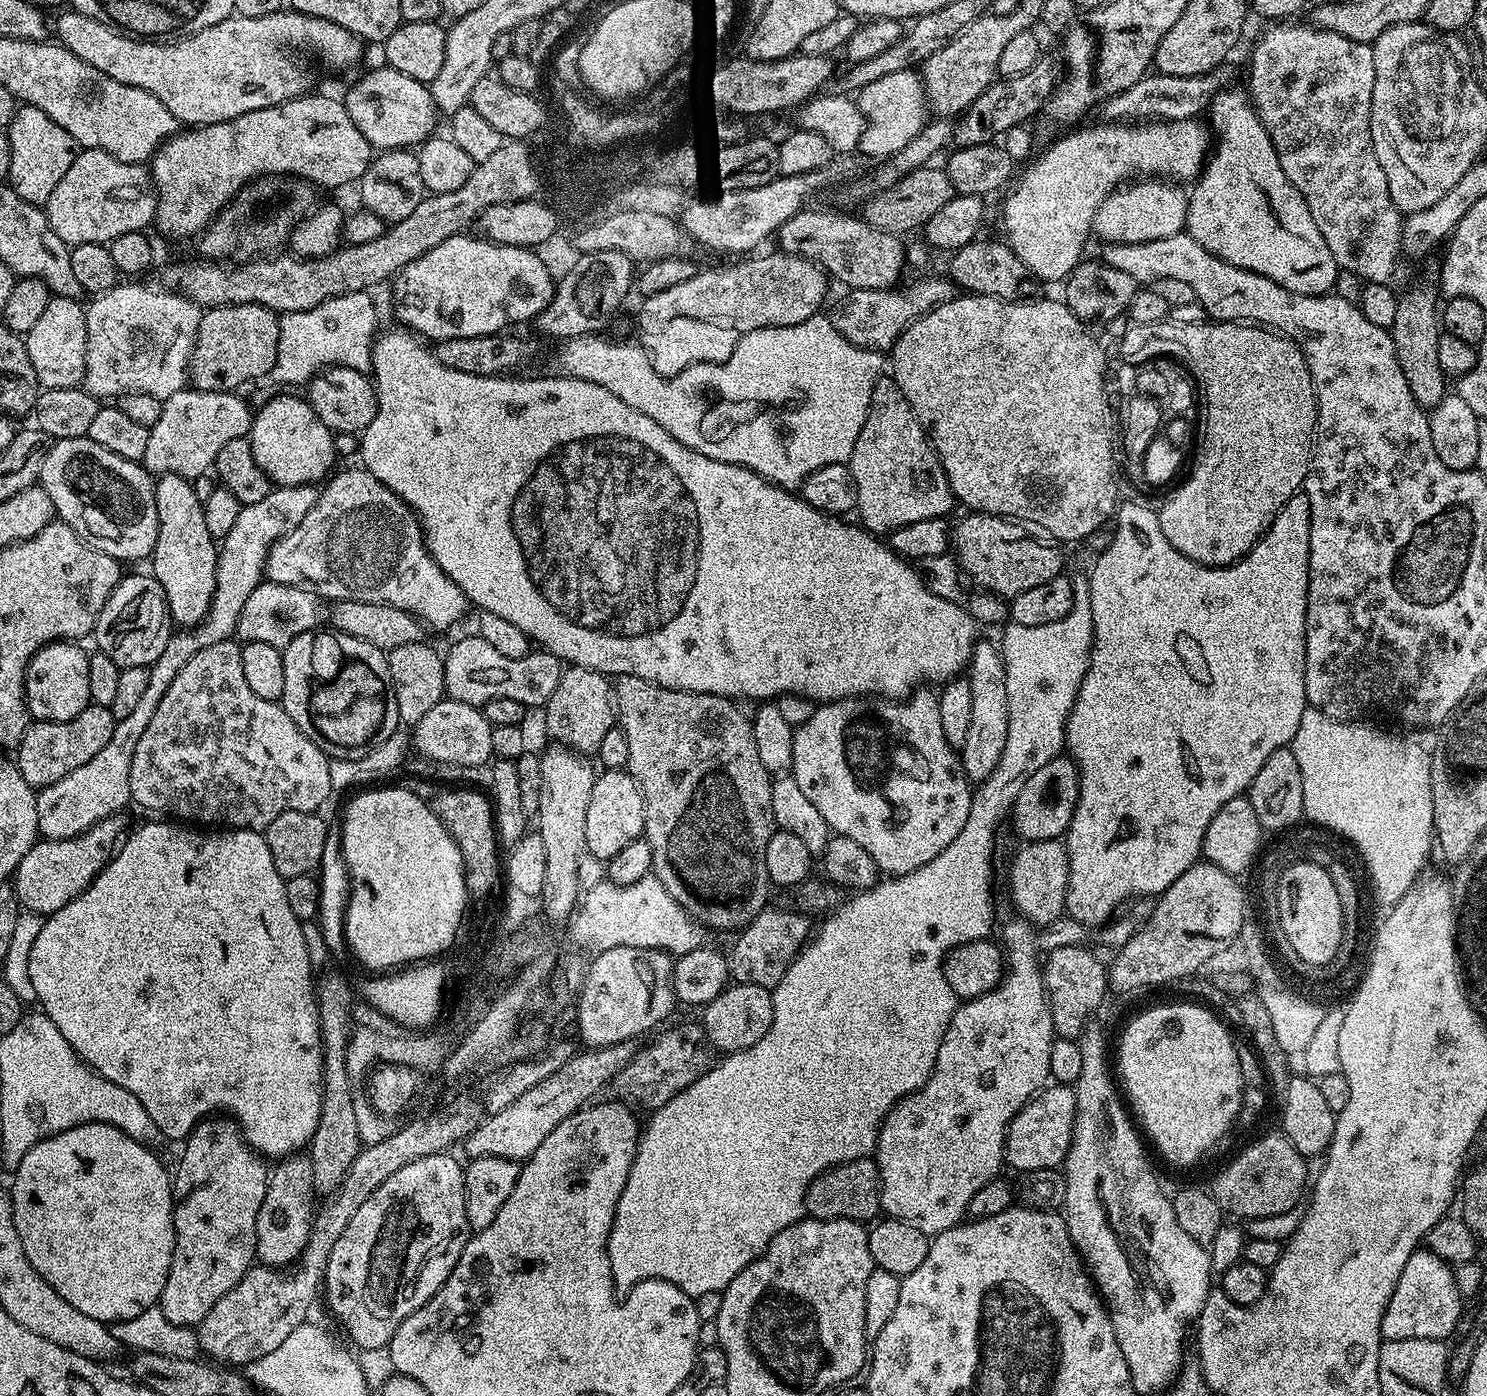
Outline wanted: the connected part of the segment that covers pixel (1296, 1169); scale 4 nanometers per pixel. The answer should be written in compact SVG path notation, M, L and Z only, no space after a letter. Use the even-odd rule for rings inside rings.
M1264 1136L1244 1148L1210 1184L1210 1191L1225 1213L1244 1216L1245 1221L1277 1216L1293 1211L1300 1195L1310 1184L1307 1159L1289 1142L1287 1136Z

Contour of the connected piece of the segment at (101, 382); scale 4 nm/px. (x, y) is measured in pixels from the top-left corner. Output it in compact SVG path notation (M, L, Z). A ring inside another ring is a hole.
M118 282L110 290L93 295L84 309L86 318L86 370L83 387L97 398L115 398L141 392L154 394L164 401L170 394L181 392L190 380L192 351L200 325L202 308L176 290L167 287L147 288L144 282Z

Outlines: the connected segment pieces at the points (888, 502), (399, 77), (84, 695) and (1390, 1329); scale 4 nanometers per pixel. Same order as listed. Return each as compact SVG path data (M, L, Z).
M882 378L874 386L862 434L858 434L858 442L854 444L852 457L846 464L852 471L854 486L857 487L855 511L860 512L859 523L873 534L891 534L902 526L910 526L910 522L947 517L952 504L957 503L948 475L934 455L927 429L914 414L910 402L906 402L906 394L902 394L900 387L891 378Z
M387 66L368 72L348 93L342 96L344 108L350 114L350 122L370 142L373 149L411 149L419 146L437 131L438 109L432 97L431 87Z
M57 640L55 644L42 645L34 654L24 675L24 697L33 721L66 722L70 718L78 718L78 714L92 703L89 653L83 652L80 646L76 642Z
M1417 1250L1410 1254L1406 1267L1398 1278L1394 1294L1382 1314L1381 1337L1384 1340L1402 1338L1449 1339L1448 1335L1460 1324L1460 1303L1462 1297L1456 1289L1456 1274L1453 1265L1447 1264L1433 1252Z

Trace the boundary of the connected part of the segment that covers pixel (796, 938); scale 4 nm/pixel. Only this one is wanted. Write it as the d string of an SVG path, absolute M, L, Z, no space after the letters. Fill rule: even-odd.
M765 906L749 924L744 925L742 931L737 935L741 936L737 938L732 952L730 951L730 959L728 961L728 971L731 979L737 984L753 984L754 986L762 986L769 990L775 988L778 982L782 982L782 974L786 974L786 970L792 965L792 959L800 953L800 949L804 947L809 939L809 917L805 913L795 910L787 912L784 908L772 907Z

